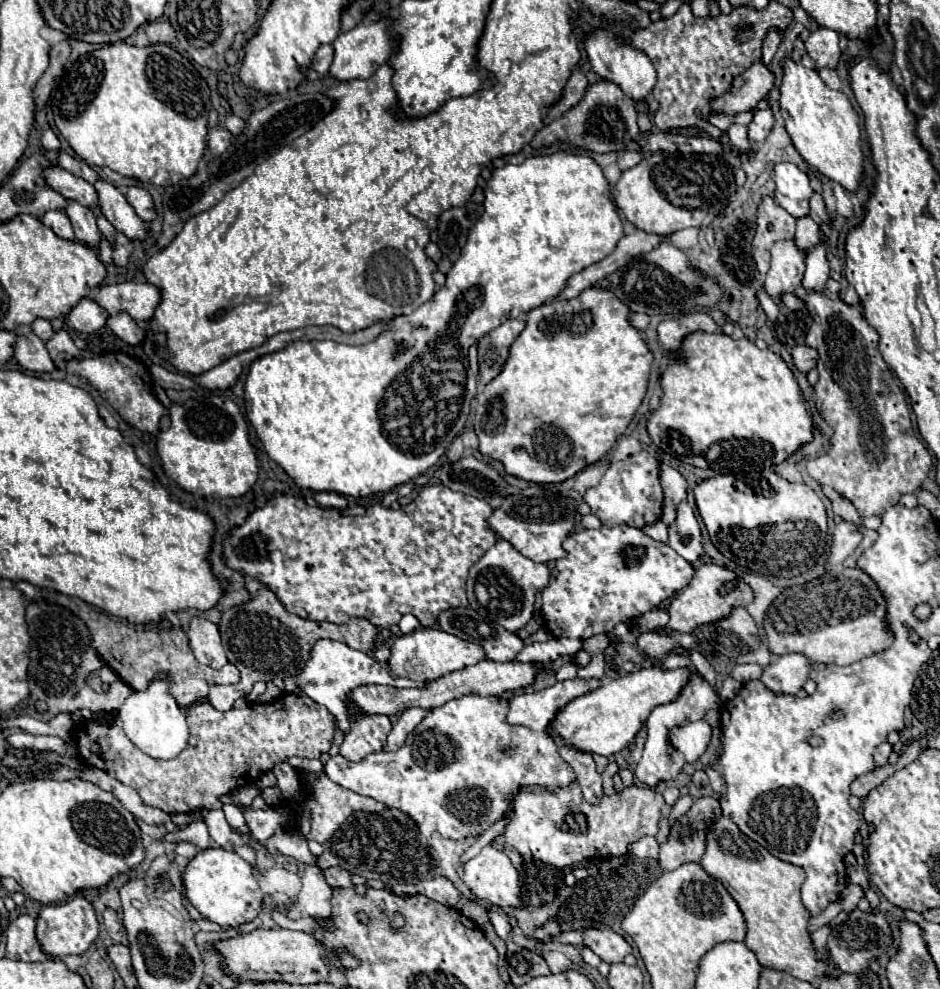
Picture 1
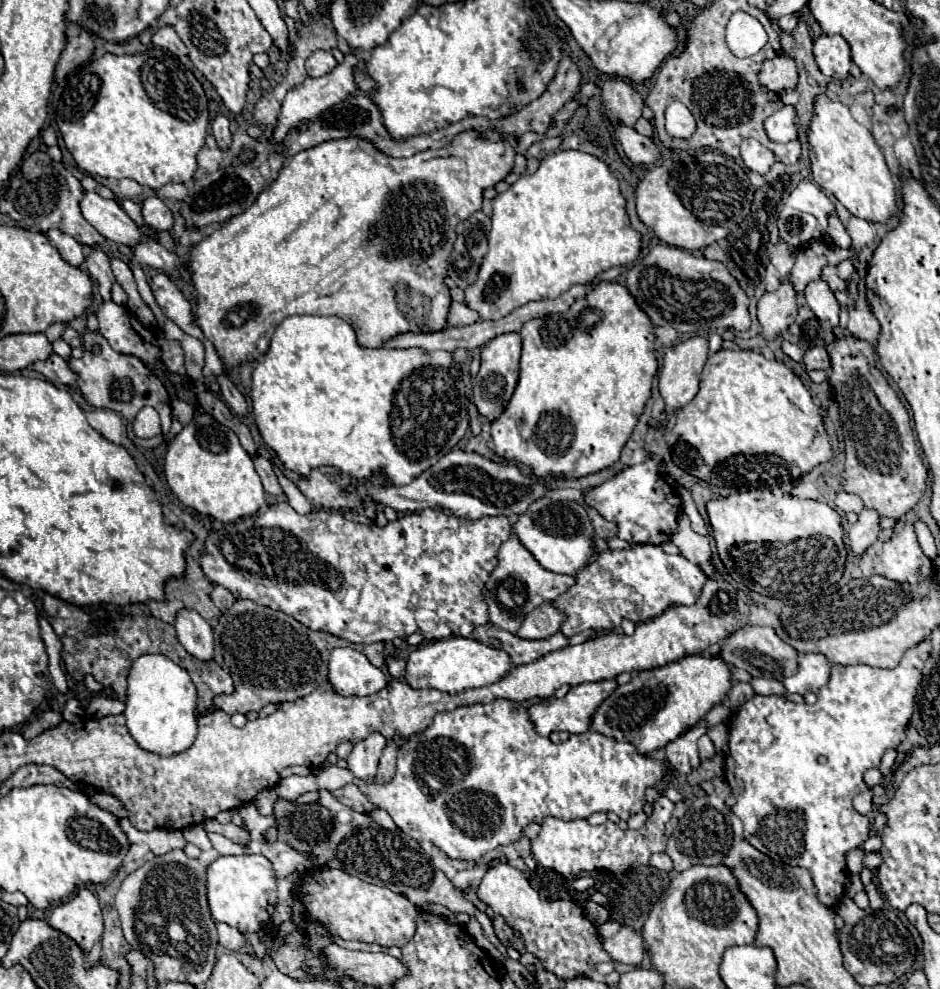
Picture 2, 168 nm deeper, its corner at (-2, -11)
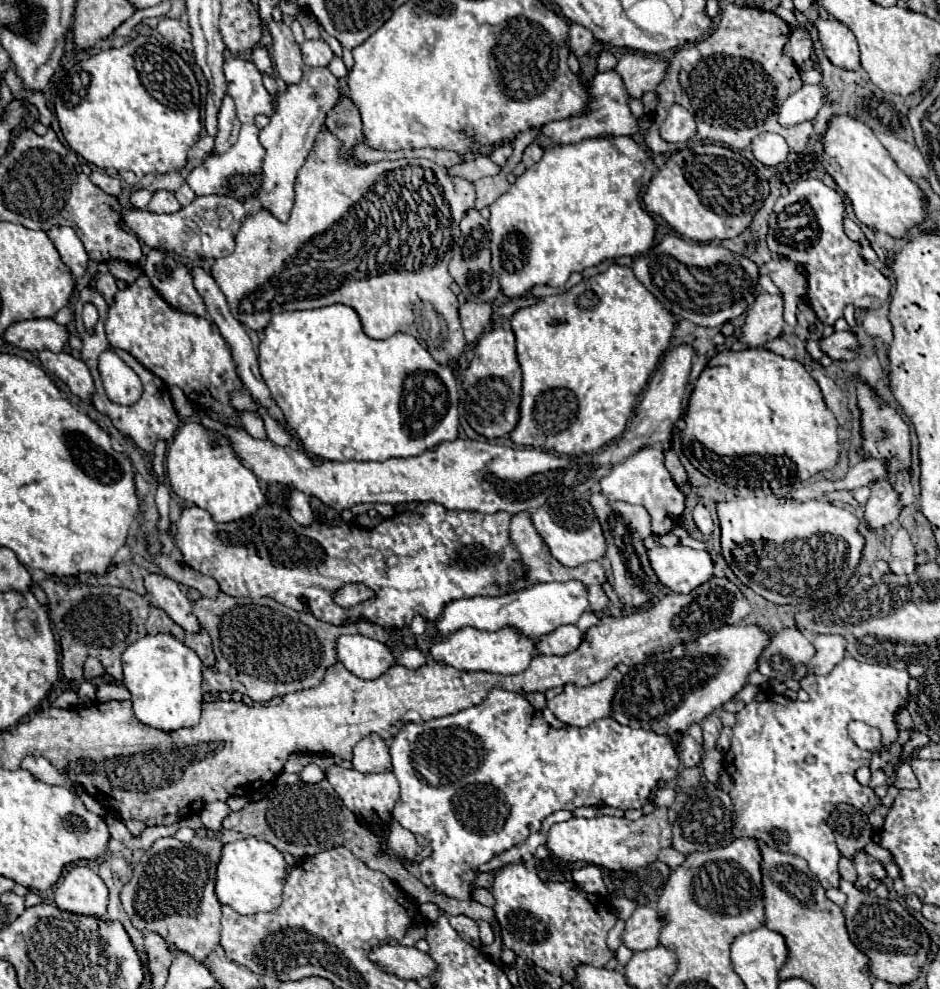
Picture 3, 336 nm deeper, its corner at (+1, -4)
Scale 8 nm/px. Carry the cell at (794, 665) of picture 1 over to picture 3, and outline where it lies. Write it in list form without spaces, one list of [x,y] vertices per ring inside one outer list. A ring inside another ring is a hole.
[[[817,635],[813,645],[817,649],[809,663],[809,673],[813,675],[827,675],[845,657],[845,637],[841,635]]]

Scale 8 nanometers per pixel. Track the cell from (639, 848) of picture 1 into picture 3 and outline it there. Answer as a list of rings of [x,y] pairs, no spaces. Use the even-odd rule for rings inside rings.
[[[669,847],[669,849],[661,849],[661,851],[659,851],[659,861],[667,863],[671,869],[677,869],[679,865],[683,865],[685,855],[683,855],[683,853],[679,853],[677,849]]]

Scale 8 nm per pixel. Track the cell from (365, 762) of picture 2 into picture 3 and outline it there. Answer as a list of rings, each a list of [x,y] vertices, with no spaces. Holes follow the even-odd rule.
[[[371,733],[369,737],[361,739],[353,751],[353,767],[361,773],[385,773],[391,771],[391,757],[385,741]]]

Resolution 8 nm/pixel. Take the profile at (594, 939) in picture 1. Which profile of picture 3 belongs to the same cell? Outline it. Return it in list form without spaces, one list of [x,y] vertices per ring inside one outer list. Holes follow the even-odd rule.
[[[643,905],[637,907],[631,919],[627,919],[625,931],[623,931],[623,943],[633,951],[645,951],[659,945],[659,933],[665,925],[665,919],[659,917],[659,911],[655,907]]]

